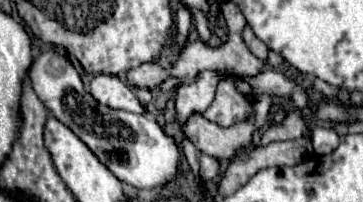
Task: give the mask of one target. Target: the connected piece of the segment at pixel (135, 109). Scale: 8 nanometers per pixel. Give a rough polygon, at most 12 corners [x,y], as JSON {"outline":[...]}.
{"outline":[[96,75],[92,97],[102,105],[146,113],[116,75]]}

